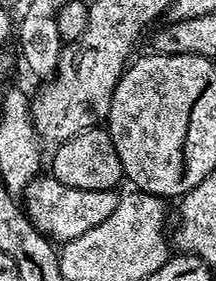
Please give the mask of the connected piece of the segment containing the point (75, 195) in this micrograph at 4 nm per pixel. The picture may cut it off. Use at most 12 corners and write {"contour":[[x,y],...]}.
{"contour":[[52,174],[23,193],[29,220],[64,242],[115,211],[116,191],[75,190]]}

